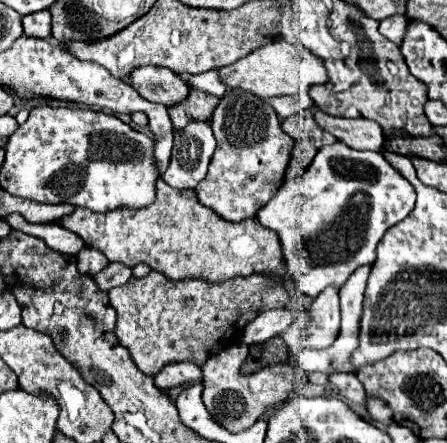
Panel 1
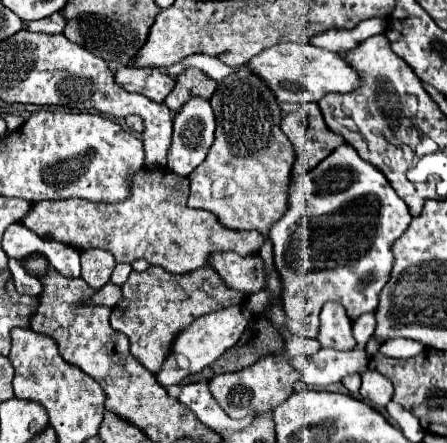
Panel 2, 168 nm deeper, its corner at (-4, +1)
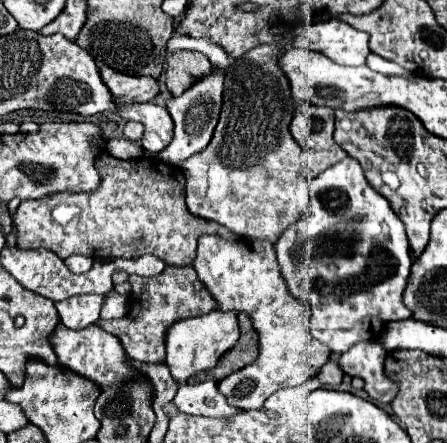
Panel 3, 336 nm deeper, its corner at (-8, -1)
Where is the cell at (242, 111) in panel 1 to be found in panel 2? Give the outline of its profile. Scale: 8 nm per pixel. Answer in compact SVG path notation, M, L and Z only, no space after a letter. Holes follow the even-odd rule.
M248 66L236 68L224 82L220 82L216 94L210 98L210 104L216 116L216 142L212 144L204 164L200 164L188 176L188 206L216 214L226 228L258 230L266 236L266 242L260 248L260 258L266 270L266 286L264 290L252 294L252 298L246 302L250 312L264 314L266 308L280 300L282 294L282 278L274 268L268 230L286 212L286 188L290 184L290 172L294 166L294 146L280 128L282 110L274 94L248 70Z

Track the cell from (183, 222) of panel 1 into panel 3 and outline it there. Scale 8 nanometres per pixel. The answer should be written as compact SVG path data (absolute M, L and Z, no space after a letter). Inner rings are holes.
M104 152L104 154L102 154L102 156L100 156L100 158L96 158L96 170L98 170L98 172L100 172L100 188L98 188L98 190L96 190L96 192L60 192L60 194L56 194L56 196L44 196L44 200L24 200L24 202L20 202L20 206L18 206L18 208L16 208L16 212L14 212L14 214L12 214L12 224L14 224L14 226L16 226L16 246L18 246L18 248L24 248L24 250L30 250L30 248L46 248L46 250L52 250L52 252L54 252L54 254L56 254L56 256L60 256L60 258L62 258L62 260L66 260L66 258L68 258L68 256L72 256L72 254L82 254L82 256L90 256L90 258L94 258L94 260L100 260L100 258L110 258L110 256L112 256L112 258L138 258L138 256L142 256L142 254L154 254L154 256L158 256L158 258L162 258L162 260L164 260L164 262L166 262L166 264L172 264L172 266L190 266L190 264L192 264L192 260L194 260L194 256L196 256L196 240L198 240L198 236L202 236L202 234L218 234L218 236L222 236L222 238L226 238L226 240L234 240L234 238L236 238L236 236L234 236L234 234L232 234L232 232L230 232L230 230L226 230L226 228L224 228L224 226L220 226L220 224L216 224L216 222L210 222L210 220L204 220L204 218L198 218L198 216L192 216L192 214L190 214L190 212L188 212L188 208L186 208L186 204L184 204L184 174L182 174L182 170L180 170L180 168L176 168L176 166L170 166L170 164L162 164L162 160L160 160L160 158L136 158L136 160L118 160L118 158L112 158L112 156L110 156L110 154L106 154L106 152ZM60 202L74 202L74 204L78 204L78 206L80 206L80 208L82 208L82 212L81 212L81 209L80 209L80 208L79 208L79 207L78 207L78 206L76 206L76 205L73 205L73 204L60 204ZM54 204L60 204L60 205L58 205L58 206L55 206L55 207L54 207L54 208L53 208L53 209L52 209L52 210L51 210L51 213L50 213L50 208L52 208L52 206L54 206Z

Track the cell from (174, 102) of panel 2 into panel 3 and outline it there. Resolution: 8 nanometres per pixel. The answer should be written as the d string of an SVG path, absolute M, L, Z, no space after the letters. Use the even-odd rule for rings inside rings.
M178 50L166 60L166 86L172 96L180 96L190 84L212 72L210 60L200 52Z

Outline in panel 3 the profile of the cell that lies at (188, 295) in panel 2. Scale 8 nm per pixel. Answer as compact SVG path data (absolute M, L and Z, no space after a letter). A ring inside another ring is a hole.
M166 266L166 270L158 276L152 278L130 276L128 280L132 284L130 312L118 320L96 320L96 326L116 336L122 342L126 356L138 362L146 362L146 364L164 362L166 358L164 338L170 324L190 316L208 314L218 308L216 300L210 296L206 286L198 280L196 270L192 266Z

